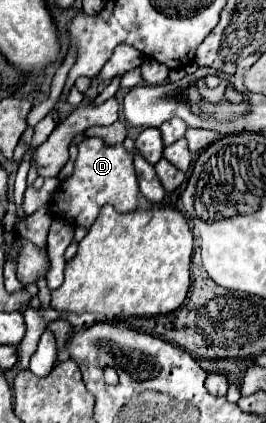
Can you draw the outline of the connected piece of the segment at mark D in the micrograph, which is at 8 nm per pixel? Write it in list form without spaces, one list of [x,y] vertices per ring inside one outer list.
[[[85,138],[77,144],[77,158],[73,172],[55,190],[49,212],[55,218],[65,220],[71,226],[91,228],[101,206],[111,204],[117,212],[135,212],[139,198],[139,184],[133,168],[133,152],[127,152],[123,144],[107,146],[103,138]]]

